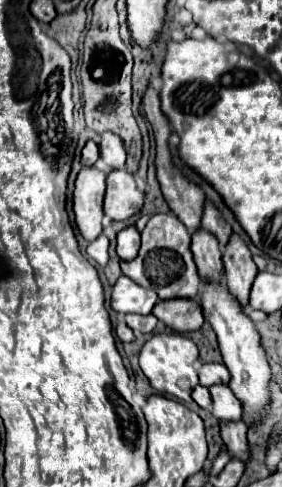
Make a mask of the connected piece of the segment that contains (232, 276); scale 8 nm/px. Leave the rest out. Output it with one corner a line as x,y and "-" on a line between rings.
231,233
229,243
225,245
223,267
225,267
225,279
229,285
229,291
235,297
239,297
243,305
247,305
249,289
251,289
253,277
257,275
257,265
253,263
247,243
237,233

